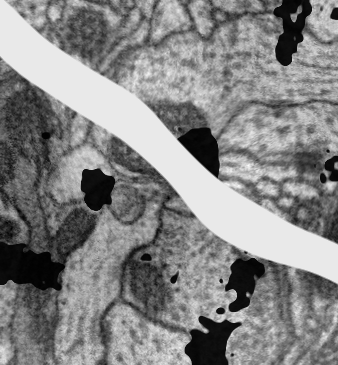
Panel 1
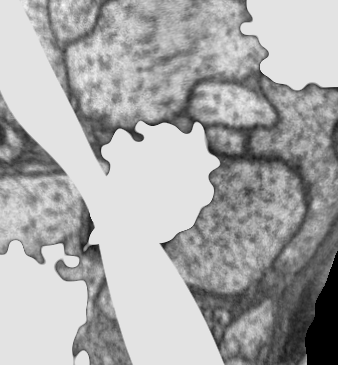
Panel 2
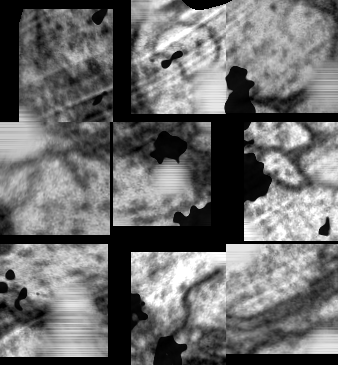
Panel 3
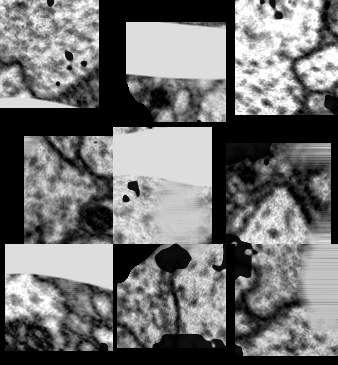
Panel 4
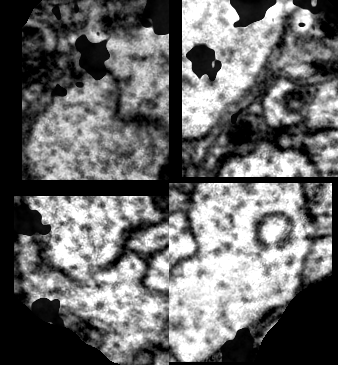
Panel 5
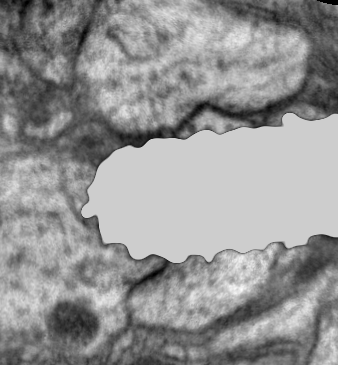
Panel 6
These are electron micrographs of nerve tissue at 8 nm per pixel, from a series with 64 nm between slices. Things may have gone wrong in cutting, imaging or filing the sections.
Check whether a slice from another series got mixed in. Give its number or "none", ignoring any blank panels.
1

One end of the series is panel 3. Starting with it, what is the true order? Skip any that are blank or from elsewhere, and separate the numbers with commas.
3, 6, 5, 4, 2

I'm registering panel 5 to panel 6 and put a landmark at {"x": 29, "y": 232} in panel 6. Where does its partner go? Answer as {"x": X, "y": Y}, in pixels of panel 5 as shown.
{"x": 203, "y": 18}

